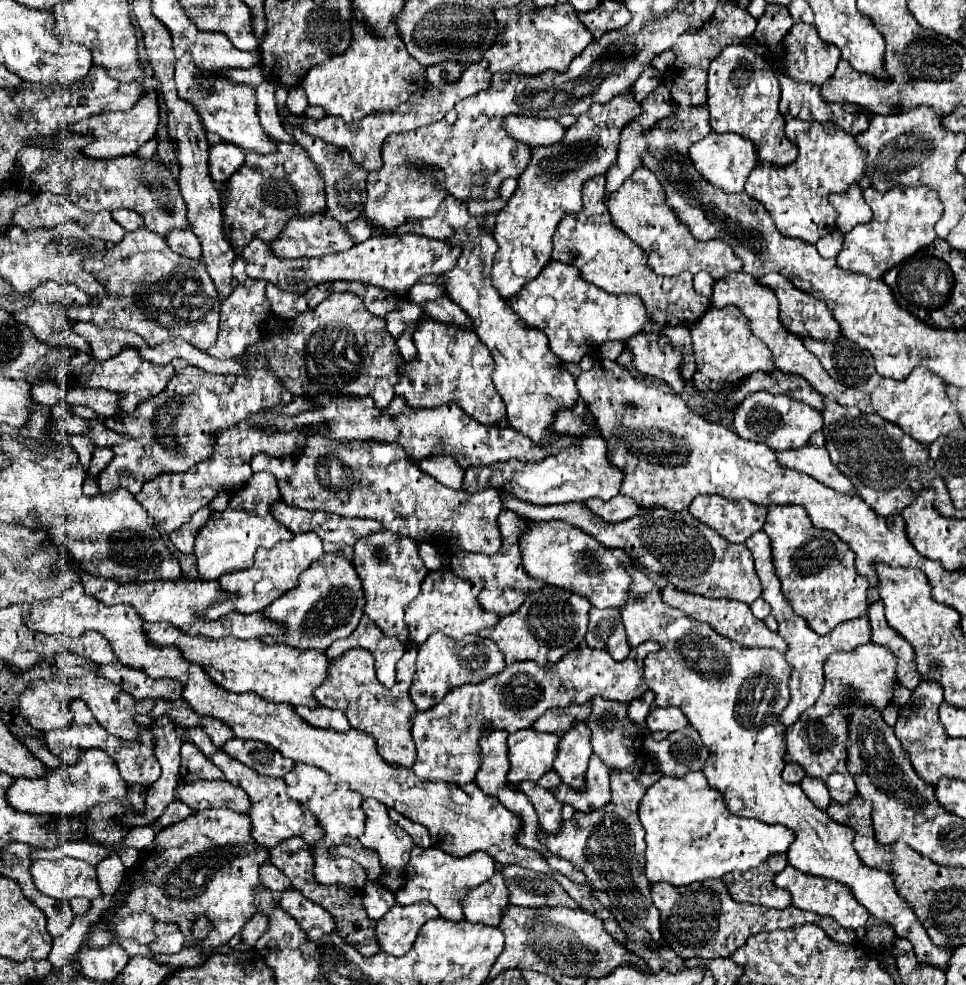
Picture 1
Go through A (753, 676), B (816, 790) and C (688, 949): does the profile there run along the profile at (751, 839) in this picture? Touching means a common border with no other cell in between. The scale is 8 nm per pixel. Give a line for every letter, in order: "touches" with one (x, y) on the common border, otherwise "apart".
A: touches (745, 817)
B: apart
C: touches (686, 884)

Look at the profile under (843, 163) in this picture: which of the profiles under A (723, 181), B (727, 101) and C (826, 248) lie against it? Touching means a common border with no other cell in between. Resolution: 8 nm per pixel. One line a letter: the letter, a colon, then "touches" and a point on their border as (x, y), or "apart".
A: touches (748, 176)
B: touches (793, 142)
C: touches (824, 235)

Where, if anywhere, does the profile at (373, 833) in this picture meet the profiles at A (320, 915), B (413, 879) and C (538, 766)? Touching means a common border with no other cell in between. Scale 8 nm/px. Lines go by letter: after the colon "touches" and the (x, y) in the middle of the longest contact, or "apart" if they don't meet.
A: apart
B: touches (402, 879)
C: apart

